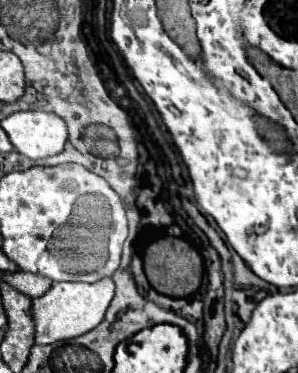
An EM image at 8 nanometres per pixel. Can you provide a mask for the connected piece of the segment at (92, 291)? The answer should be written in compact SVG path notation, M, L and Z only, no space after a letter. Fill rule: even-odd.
M111 279L97 283L53 283L41 297L31 299L31 319L35 323L35 343L47 345L79 337L103 321L103 315L113 299L115 285Z

